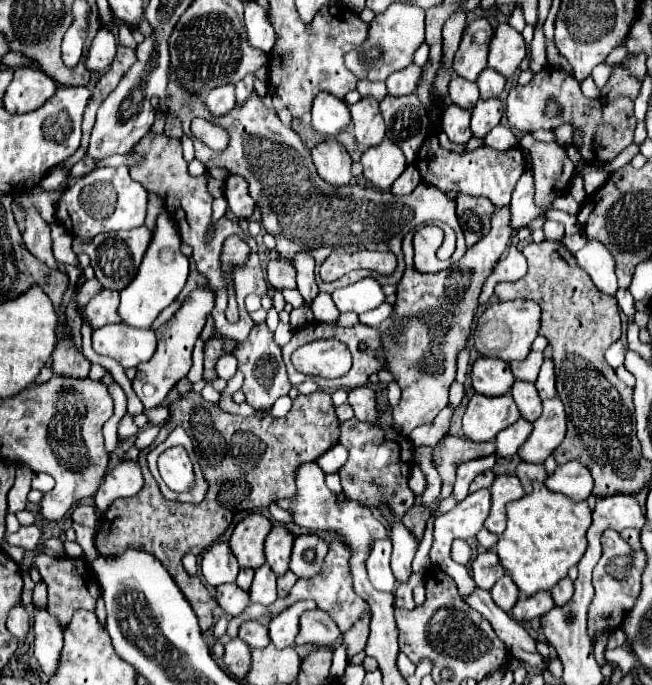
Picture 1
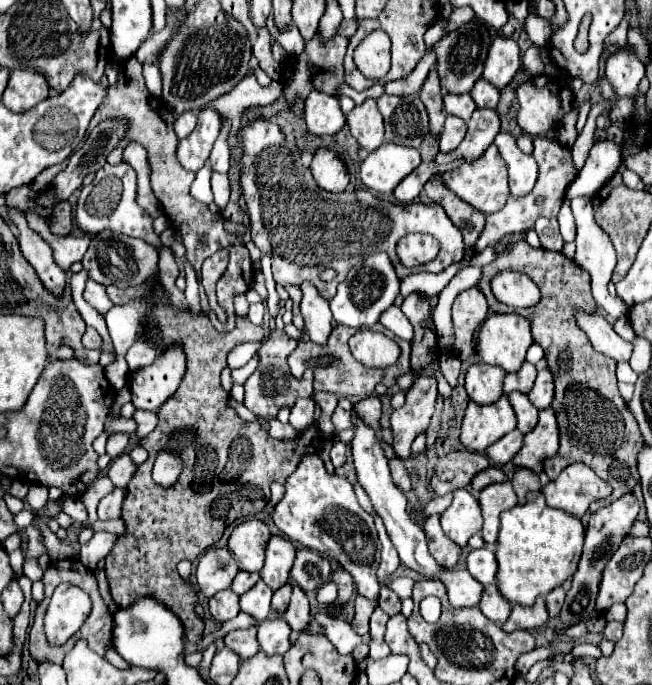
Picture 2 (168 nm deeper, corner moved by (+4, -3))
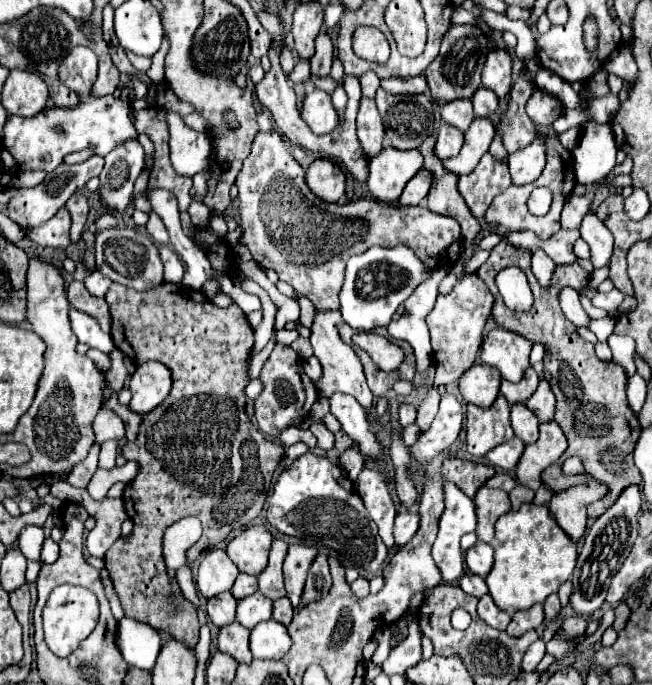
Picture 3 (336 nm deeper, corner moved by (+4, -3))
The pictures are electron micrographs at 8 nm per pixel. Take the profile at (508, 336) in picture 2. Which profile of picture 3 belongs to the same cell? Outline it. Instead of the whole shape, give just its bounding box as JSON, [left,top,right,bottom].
[482,329,532,383]

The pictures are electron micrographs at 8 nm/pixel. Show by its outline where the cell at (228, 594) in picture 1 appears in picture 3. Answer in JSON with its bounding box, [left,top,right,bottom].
[208,591,236,627]

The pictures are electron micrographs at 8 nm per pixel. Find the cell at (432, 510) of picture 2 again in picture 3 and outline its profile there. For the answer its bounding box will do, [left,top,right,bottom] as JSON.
[394,511,418,545]

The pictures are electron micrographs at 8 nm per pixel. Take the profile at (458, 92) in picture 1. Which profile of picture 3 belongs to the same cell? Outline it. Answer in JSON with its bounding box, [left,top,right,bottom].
[440,101,474,131]

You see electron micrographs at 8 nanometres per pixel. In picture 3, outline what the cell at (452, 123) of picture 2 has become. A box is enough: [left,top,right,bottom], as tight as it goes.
[434,125,464,161]

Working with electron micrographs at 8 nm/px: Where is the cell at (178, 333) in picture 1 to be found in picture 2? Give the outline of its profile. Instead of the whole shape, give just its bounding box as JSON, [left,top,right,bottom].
[130,345,186,411]

